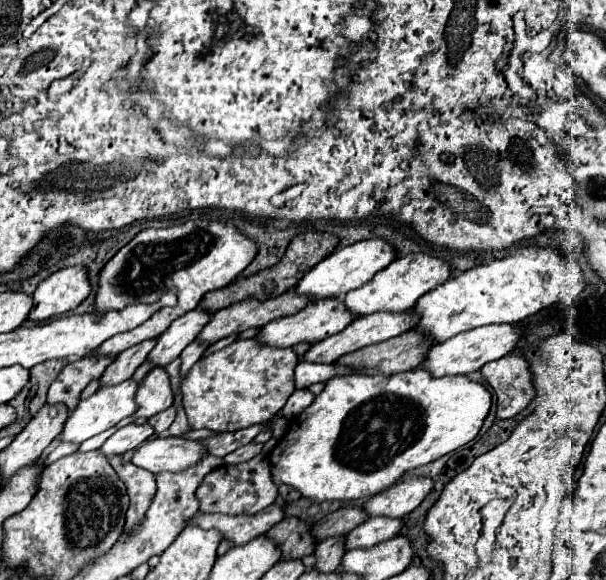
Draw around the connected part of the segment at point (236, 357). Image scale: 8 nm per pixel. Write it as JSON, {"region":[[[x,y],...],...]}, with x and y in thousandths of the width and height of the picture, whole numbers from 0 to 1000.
{"region":[[[389,586],[386,593],[330,617],[297,659],[300,697],[317,738],[389,745],[452,721],[488,672],[485,634],[492,621],[482,600],[439,600],[432,590]]]}

